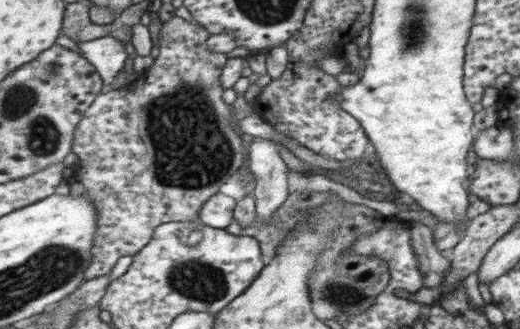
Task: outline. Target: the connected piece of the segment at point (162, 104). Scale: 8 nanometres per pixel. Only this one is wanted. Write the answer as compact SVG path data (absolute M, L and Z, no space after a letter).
M180 16L163 22L160 53L153 65L141 74L142 82L102 92L85 112L85 118L75 135L73 152L78 158L94 158L86 162L79 158L70 192L74 196L90 197L99 210L99 229L93 247L93 261L86 271L86 281L109 275L122 256L138 254L153 239L162 224L200 220L201 208L206 201L219 193L220 186L226 184L228 176L235 178L240 166L244 164L244 140L238 134L231 104L224 102L225 88L221 83L223 67L229 58L226 53L209 49L207 40L211 35L205 26L198 22L192 24Z

